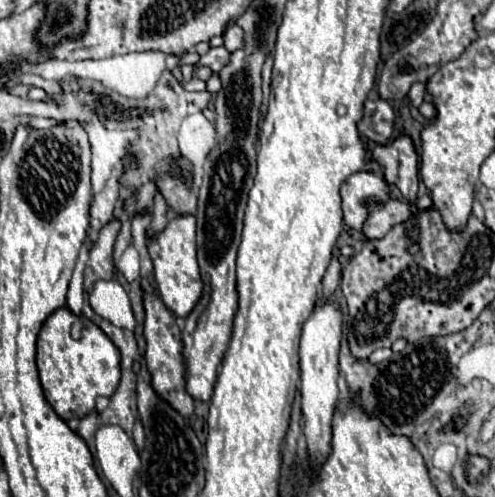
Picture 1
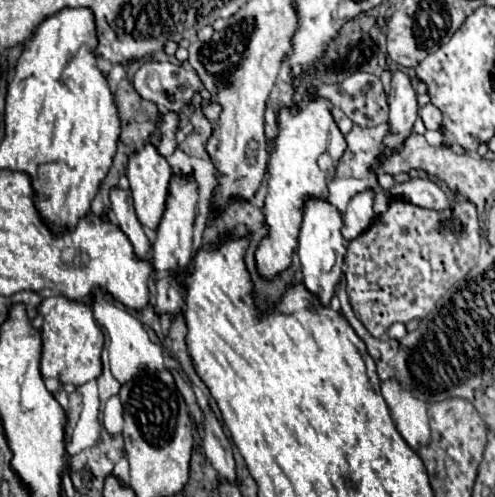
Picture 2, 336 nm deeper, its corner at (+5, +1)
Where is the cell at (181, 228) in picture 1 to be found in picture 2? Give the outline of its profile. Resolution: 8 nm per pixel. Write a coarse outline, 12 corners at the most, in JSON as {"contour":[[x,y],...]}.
{"contour":[[153,144],[129,158],[139,222],[157,230],[171,166]]}

